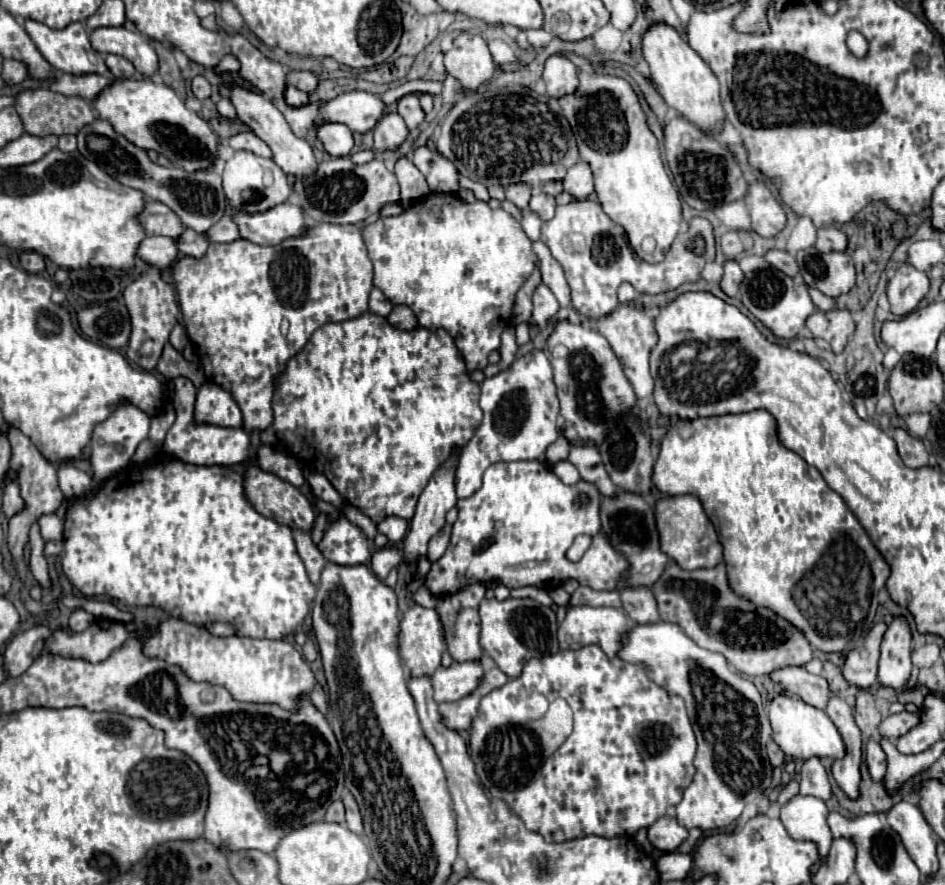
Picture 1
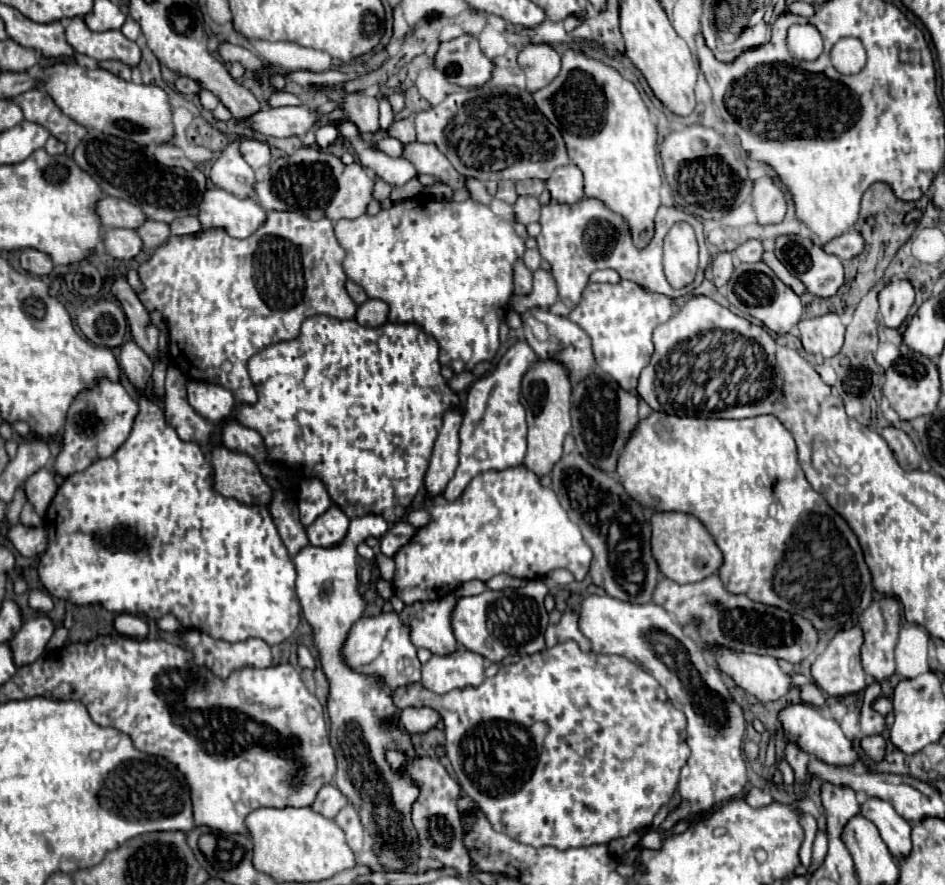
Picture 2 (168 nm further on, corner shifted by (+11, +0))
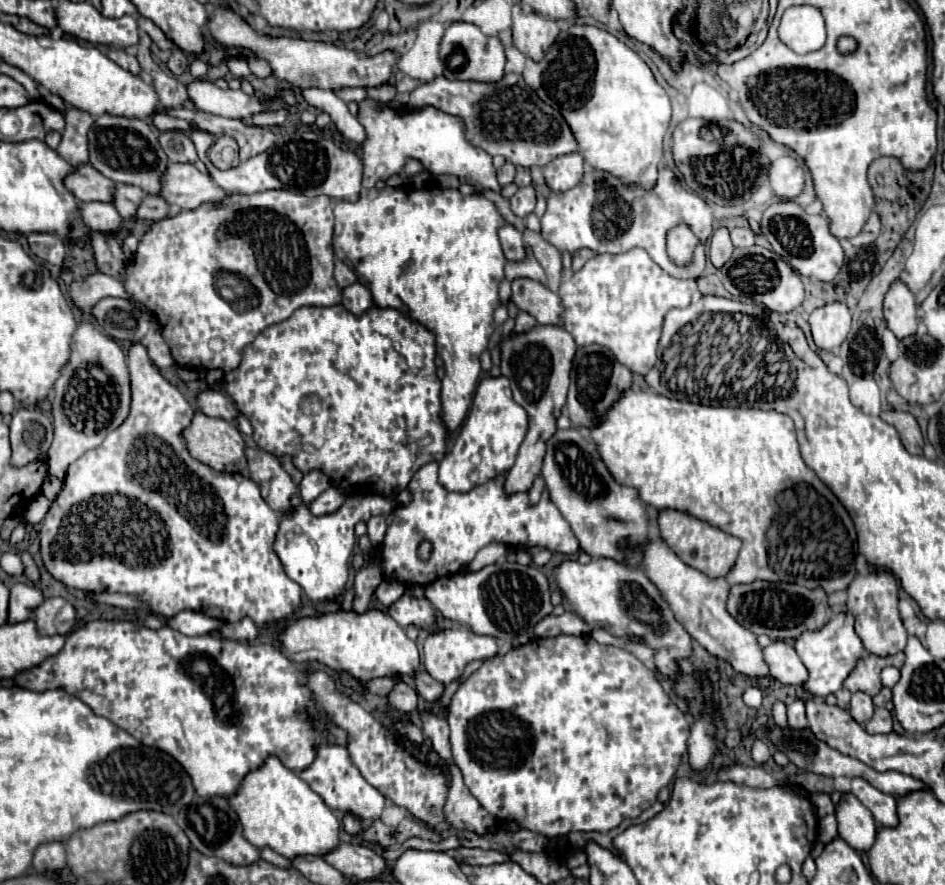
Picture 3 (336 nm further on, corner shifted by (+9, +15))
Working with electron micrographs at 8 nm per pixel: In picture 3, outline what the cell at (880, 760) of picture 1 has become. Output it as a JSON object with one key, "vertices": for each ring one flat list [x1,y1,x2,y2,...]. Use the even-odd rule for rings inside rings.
{"vertices":[[875,708,873,718,865,724,869,734,889,734,893,730,893,716,887,708]]}

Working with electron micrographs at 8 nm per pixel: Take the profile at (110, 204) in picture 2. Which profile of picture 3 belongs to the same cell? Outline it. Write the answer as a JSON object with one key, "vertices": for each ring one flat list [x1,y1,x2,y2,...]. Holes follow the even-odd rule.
{"vertices":[[83,164,77,166,65,178,65,186,69,188,69,192,75,194,79,202,93,202,93,200,111,202,115,184,109,178,101,176,101,172,97,172,91,164]]}

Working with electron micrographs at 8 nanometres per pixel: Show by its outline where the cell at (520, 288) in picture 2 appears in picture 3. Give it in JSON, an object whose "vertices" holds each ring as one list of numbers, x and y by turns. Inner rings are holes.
{"vertices":[[505,222,501,228,499,228,499,240,501,240,501,248,503,248,503,254,505,258,509,260,521,260,525,256,525,244,523,244,523,238,521,238,521,232]]}

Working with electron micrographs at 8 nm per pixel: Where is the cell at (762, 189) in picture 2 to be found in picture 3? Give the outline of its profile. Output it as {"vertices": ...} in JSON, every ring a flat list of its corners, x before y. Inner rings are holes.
{"vertices":[[793,156,777,158,769,170,769,182,777,196,785,200,793,200,801,194,805,184,805,168]]}

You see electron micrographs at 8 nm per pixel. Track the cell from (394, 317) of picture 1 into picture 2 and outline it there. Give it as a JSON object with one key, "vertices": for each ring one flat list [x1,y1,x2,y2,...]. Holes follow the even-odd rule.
{"vertices":[[369,299,367,303,357,307,355,321,365,327,381,327,383,323,387,323,387,311,389,311,387,303,379,299]]}

